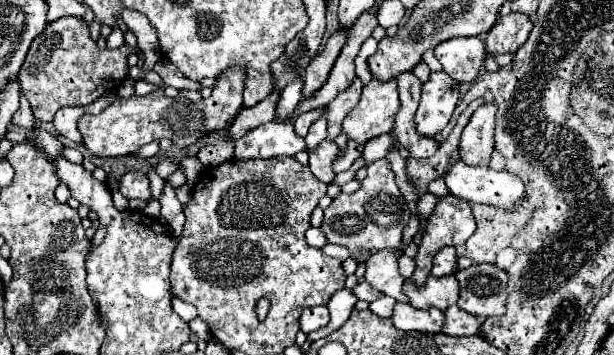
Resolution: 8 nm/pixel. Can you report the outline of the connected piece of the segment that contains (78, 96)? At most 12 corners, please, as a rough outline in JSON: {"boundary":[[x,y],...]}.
{"boundary":[[48,22],[20,68],[34,118],[116,92],[138,46],[98,48]]}

